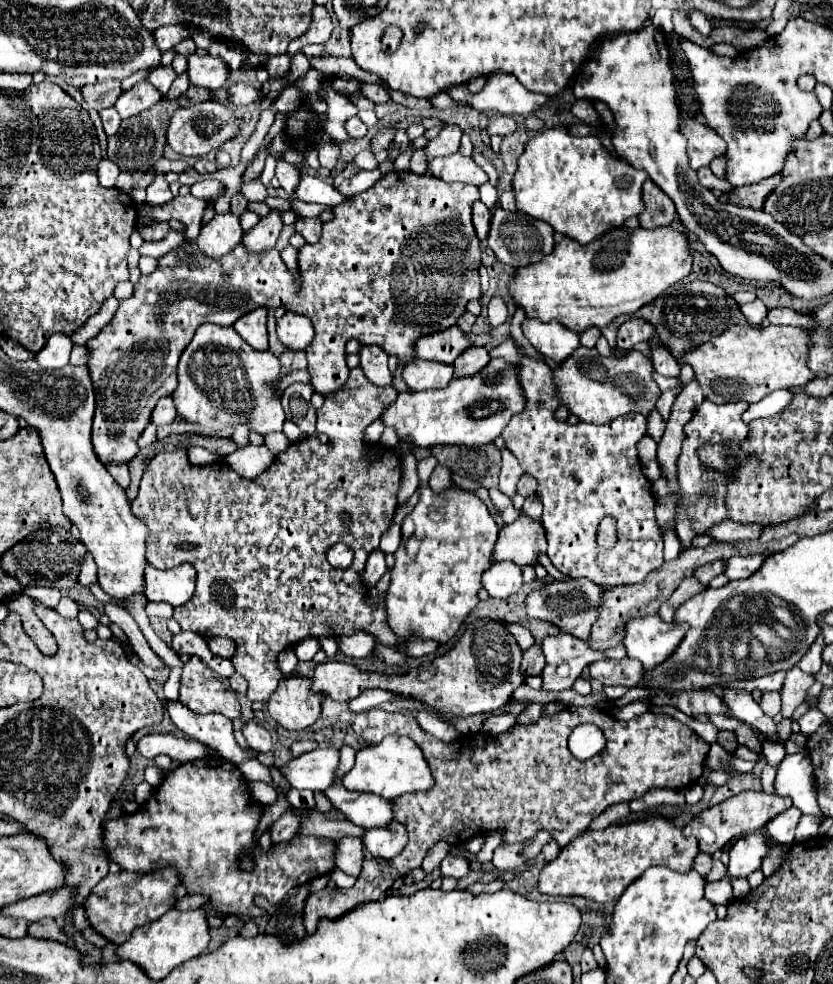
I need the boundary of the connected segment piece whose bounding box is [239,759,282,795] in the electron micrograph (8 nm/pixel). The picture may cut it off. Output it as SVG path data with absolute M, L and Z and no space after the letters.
M257 759L247 760L240 764L239 769L247 781L265 782L275 787L277 794L282 795L282 790L276 786L270 776L269 767L262 765Z

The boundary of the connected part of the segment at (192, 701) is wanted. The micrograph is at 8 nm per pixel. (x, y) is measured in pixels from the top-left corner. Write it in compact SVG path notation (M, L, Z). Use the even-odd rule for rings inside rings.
M192 656L192 660L184 664L180 702L196 714L218 712L230 720L240 714L236 692L232 692L198 656Z

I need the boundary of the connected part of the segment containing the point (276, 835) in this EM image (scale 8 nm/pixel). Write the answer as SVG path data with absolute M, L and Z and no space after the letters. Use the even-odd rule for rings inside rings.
M292 812L284 814L284 816L282 816L280 820L276 820L276 822L270 826L270 830L268 830L272 844L280 844L280 842L292 840L292 838L296 836L298 826L300 826L300 816L294 816Z

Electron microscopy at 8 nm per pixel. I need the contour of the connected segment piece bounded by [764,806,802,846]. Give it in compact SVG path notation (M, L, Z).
M788 808L786 812L782 812L780 816L772 818L766 826L764 832L766 836L774 842L774 844L782 844L782 846L790 846L794 844L794 828L800 820L800 810L798 808Z

